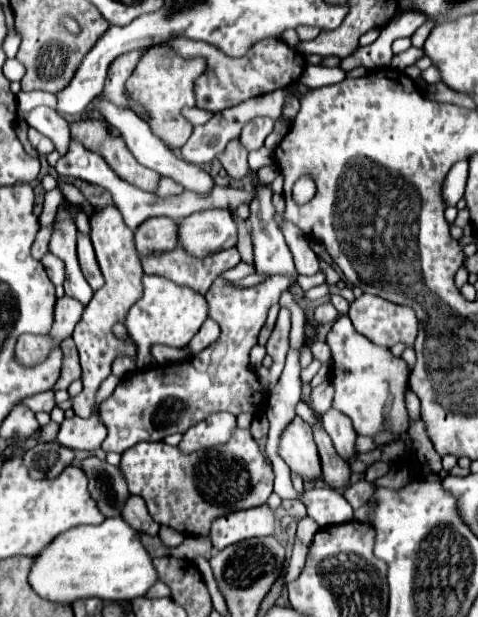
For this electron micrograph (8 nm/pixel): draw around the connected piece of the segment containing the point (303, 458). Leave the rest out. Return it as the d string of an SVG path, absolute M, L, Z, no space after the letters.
M295 417L287 425L279 439L277 453L289 465L289 469L297 471L303 479L311 479L321 471L311 427L301 417Z

